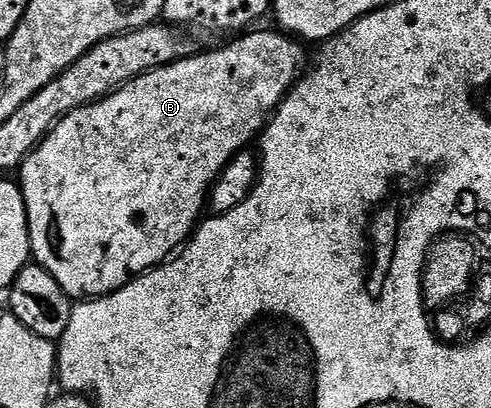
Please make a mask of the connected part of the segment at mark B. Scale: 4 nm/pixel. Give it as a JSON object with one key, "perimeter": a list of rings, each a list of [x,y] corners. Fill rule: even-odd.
{"perimeter":[[[282,31],[255,32],[248,32],[232,40],[235,42],[225,46],[224,49],[211,49],[208,53],[200,51],[194,57],[186,57],[171,65],[162,65],[159,69],[142,73],[137,79],[125,83],[117,92],[110,93],[92,105],[73,110],[72,113],[58,121],[41,144],[25,158],[17,173],[17,184],[23,190],[27,208],[31,255],[38,265],[45,267],[45,271],[53,275],[53,279],[57,279],[57,283],[61,283],[68,297],[72,299],[107,297],[134,281],[135,278],[142,277],[147,270],[164,264],[172,254],[187,244],[204,216],[211,187],[219,178],[219,173],[242,149],[252,144],[250,141],[254,137],[256,140],[262,134],[269,118],[283,102],[283,98],[290,93],[301,73],[299,64],[303,61],[304,46],[296,38]]]}

